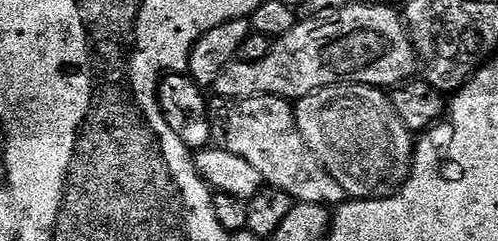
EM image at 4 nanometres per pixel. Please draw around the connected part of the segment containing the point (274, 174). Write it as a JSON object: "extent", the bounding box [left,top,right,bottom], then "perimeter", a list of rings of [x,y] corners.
{"extent":[208,95,345,205],"perimeter":[[[277,95],[232,102],[216,97],[208,104],[208,116],[212,126],[212,143],[221,151],[242,157],[242,161],[250,161],[267,186],[282,189],[282,193],[290,193],[296,203],[339,205],[345,202],[342,185],[330,177],[310,145],[306,145],[296,124],[295,106],[289,100],[279,99]]]}

